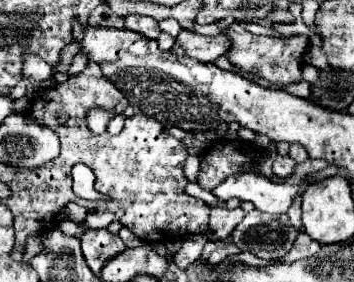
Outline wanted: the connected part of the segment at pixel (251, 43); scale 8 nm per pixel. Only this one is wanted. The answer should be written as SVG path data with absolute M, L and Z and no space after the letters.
M235 23L235 29L229 27L225 31L225 35L233 41L227 51L227 59L237 69L237 73L253 75L257 79L267 79L275 85L289 85L289 83L295 83L301 79L301 69L303 69L305 51L309 47L309 37L295 35L295 37L283 39L283 37L253 35L253 33L245 31L243 27L239 27L239 23Z

